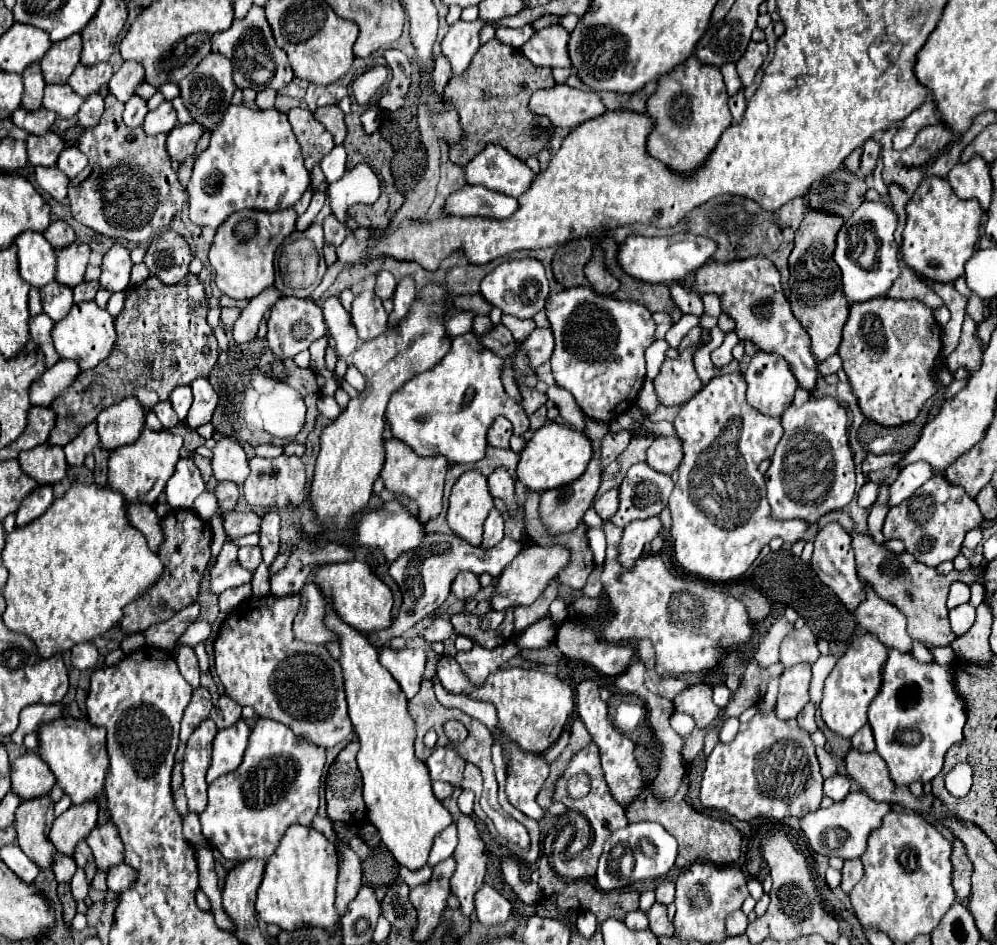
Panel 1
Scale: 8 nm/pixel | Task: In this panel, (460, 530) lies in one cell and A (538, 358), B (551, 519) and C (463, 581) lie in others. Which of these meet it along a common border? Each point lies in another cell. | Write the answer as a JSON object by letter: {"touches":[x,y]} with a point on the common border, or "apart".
{"A":"apart","B":"apart","C":"apart"}

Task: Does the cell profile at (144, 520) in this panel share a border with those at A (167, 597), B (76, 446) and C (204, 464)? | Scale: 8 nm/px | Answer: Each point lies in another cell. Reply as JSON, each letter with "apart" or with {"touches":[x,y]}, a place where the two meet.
{"A":{"touches":[163,535]},"B":"apart","C":"apart"}

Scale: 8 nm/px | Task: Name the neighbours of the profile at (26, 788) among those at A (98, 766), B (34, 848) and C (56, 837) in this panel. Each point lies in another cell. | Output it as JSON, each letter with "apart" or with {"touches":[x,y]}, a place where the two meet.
{"A":{"touches":[47,764]},"B":{"touches":[35,798]},"C":"apart"}

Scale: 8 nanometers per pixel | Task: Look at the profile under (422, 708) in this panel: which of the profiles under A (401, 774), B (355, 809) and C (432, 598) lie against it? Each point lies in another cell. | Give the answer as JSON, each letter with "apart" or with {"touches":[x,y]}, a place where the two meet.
{"A":{"touches":[415,733]},"B":"apart","C":"apart"}

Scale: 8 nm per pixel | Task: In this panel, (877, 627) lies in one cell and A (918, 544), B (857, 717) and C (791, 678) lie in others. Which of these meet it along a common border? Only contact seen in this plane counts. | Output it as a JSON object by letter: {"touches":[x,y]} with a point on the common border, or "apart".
{"A":"apart","B":{"touches":[878,639]},"C":"apart"}

